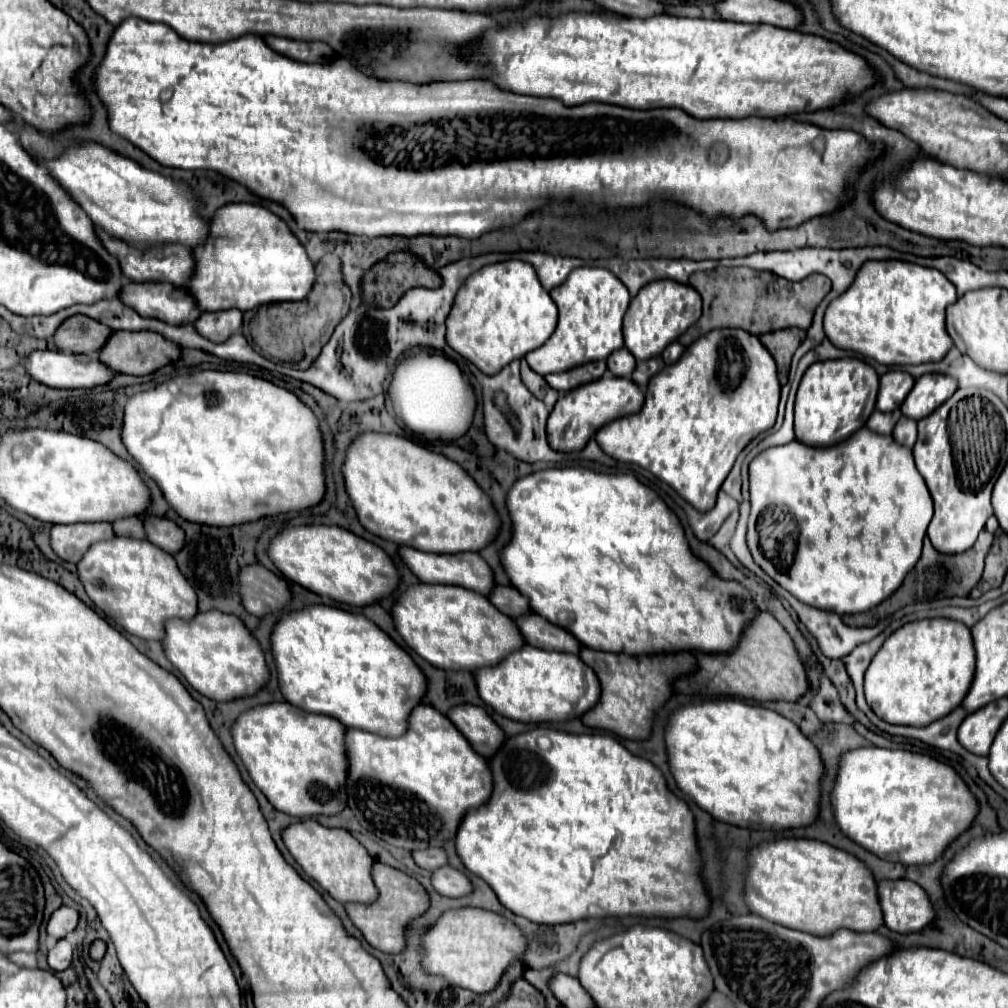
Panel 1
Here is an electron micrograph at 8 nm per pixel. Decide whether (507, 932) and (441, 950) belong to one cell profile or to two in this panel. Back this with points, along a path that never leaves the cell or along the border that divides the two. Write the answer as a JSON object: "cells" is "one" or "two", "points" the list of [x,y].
{"cells":"one","points":[[474,943]]}

